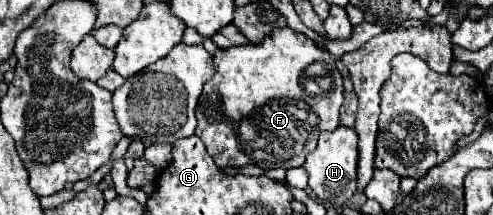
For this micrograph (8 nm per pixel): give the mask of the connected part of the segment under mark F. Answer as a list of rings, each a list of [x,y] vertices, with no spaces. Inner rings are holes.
[[[283,27],[283,29],[275,29],[273,33],[269,33],[263,43],[255,45],[255,43],[245,43],[245,45],[235,45],[231,49],[217,49],[217,53],[213,55],[213,67],[215,67],[215,75],[211,77],[211,81],[205,83],[203,87],[203,93],[199,97],[199,105],[197,105],[197,129],[195,129],[195,135],[201,137],[201,141],[205,143],[209,155],[213,157],[213,161],[219,165],[219,167],[245,167],[245,165],[259,165],[259,167],[265,167],[265,169],[277,169],[277,167],[283,167],[283,169],[293,169],[293,167],[301,167],[307,153],[315,149],[317,145],[317,139],[321,135],[321,131],[331,131],[335,127],[339,127],[339,107],[343,103],[343,77],[341,73],[337,71],[335,67],[335,59],[329,51],[325,49],[319,49],[307,35],[303,33],[297,33],[289,27]]]

